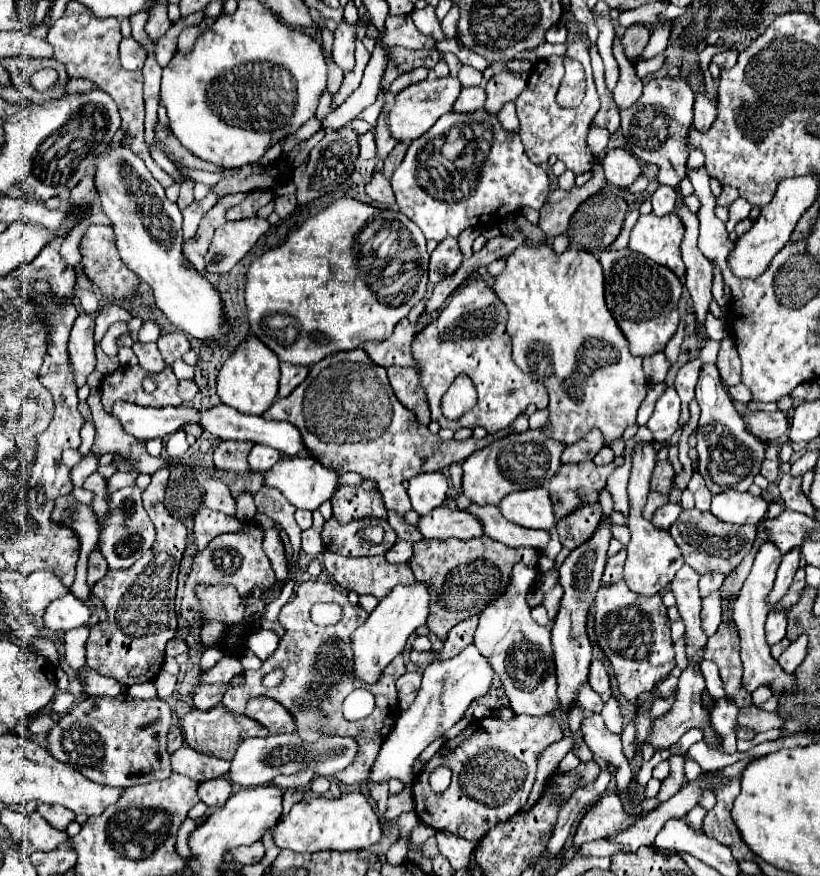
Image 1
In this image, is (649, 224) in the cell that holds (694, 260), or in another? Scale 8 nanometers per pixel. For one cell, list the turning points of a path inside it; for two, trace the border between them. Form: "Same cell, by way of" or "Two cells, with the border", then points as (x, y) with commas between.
Two cells, with the border (674, 211), (685, 227), (685, 233), (680, 245), (681, 258), (686, 268), (683, 280)

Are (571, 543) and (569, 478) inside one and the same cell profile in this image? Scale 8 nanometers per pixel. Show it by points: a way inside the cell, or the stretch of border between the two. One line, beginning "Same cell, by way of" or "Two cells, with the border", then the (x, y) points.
Two cells, with the border (556, 525), (563, 518), (569, 517), (574, 511), (581, 508), (581, 506), (596, 504), (599, 501)

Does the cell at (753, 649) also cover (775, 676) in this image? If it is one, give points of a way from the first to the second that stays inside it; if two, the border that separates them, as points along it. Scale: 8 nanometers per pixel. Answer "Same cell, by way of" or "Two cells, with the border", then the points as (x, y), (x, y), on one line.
Same cell, by way of (758, 669)

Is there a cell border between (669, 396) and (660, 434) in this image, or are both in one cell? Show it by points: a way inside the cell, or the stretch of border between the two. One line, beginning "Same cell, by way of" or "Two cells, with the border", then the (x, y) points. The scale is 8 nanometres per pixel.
Same cell, by way of (663, 408), (668, 433)

